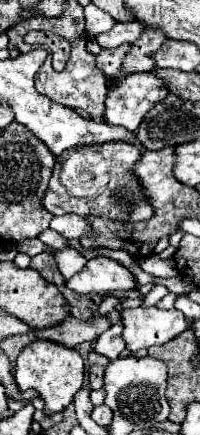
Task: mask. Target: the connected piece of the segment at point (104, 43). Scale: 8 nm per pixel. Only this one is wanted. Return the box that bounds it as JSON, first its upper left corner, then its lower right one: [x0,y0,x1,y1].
[95,21,143,49]

